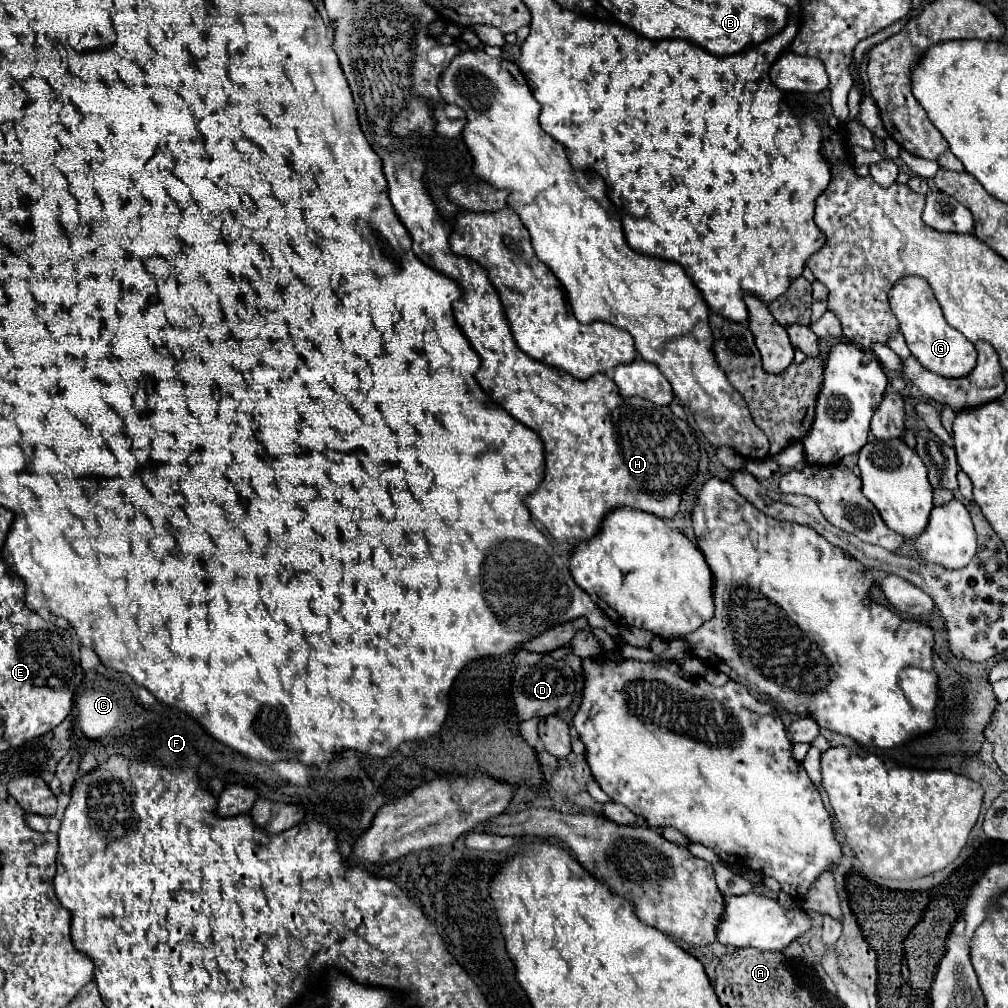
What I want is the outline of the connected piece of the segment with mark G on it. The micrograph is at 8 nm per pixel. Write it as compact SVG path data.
M905 276L895 282L895 286L889 290L889 304L899 320L899 328L907 340L907 346L911 354L931 372L941 374L945 378L957 378L967 376L975 368L977 350L975 346L955 328L947 324L943 318L943 312L939 308L939 302L933 296L933 290L929 282L921 276Z

